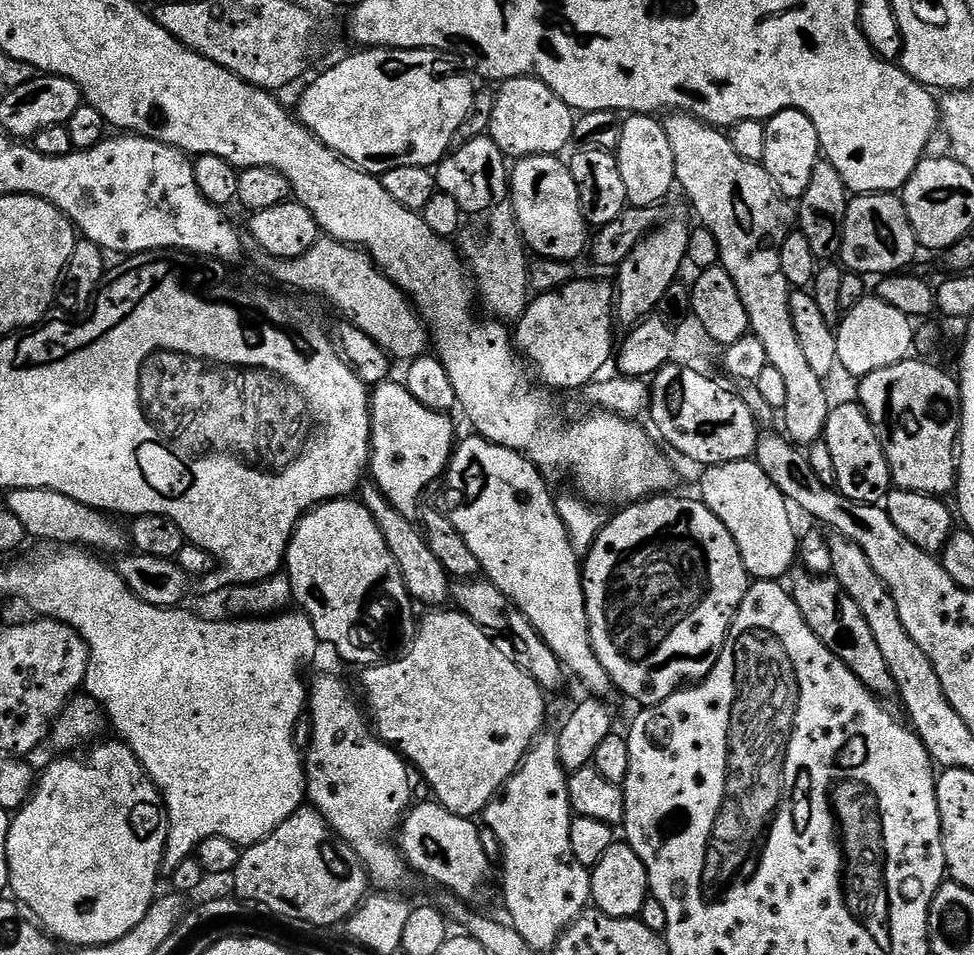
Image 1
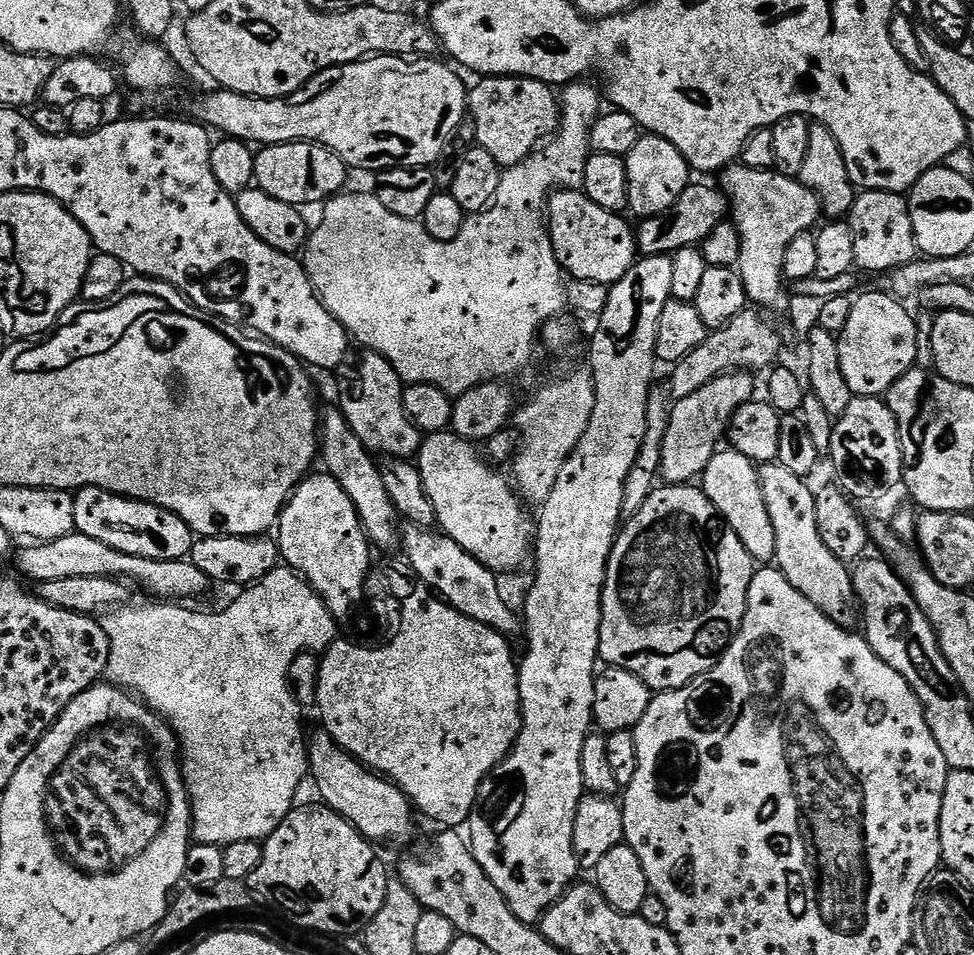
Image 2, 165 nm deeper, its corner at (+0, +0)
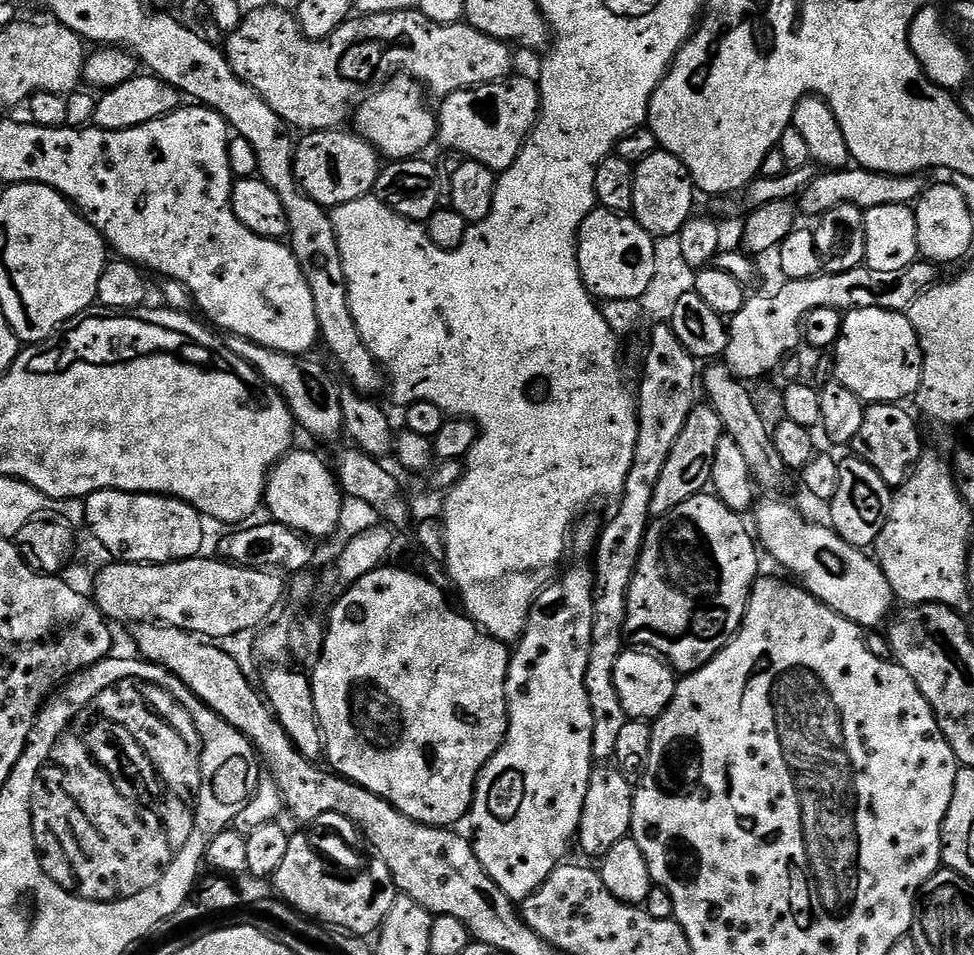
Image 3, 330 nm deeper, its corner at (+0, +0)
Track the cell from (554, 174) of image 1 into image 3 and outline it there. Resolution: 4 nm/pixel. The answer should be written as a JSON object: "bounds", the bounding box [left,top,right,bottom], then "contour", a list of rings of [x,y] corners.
{"bounds":[576,206,655,301],"contour":[[[598,206],[582,222],[580,237],[576,239],[580,277],[597,301],[641,301],[654,275],[655,244],[653,236],[631,215]]]}

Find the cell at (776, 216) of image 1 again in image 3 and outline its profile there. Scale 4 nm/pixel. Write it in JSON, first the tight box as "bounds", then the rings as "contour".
{"bounds":[798,166,925,218],"contour":[[[849,166],[839,170],[828,170],[817,175],[812,185],[799,197],[798,204],[808,216],[813,218],[834,210],[843,204],[854,204],[857,208],[865,210],[874,206],[898,206],[899,204],[915,205],[924,194],[925,181],[919,175],[891,176],[881,172],[867,172],[859,166]]]}

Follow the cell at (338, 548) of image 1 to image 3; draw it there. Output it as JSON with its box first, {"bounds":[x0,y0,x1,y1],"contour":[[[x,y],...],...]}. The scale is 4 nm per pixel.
{"bounds":[263,450,345,538],"contour":[[[293,450],[281,458],[268,474],[268,485],[264,487],[263,507],[273,521],[301,536],[330,538],[336,533],[339,515],[342,514],[345,495],[340,491],[336,473],[320,456],[312,452]]]}

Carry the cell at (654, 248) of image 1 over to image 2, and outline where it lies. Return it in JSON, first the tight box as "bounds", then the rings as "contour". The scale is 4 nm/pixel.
{"bounds":[466,256,672,926],"contour":[[[645,256],[637,259],[635,266],[621,280],[609,287],[609,298],[606,301],[605,309],[602,310],[595,321],[597,324],[596,333],[592,336],[592,368],[590,367],[592,384],[596,387],[596,401],[594,402],[592,421],[586,426],[582,438],[566,458],[566,462],[558,474],[558,482],[554,482],[554,490],[550,490],[550,498],[546,498],[544,503],[539,505],[540,520],[538,516],[534,524],[536,581],[533,582],[532,589],[529,590],[528,597],[524,600],[525,612],[522,612],[523,619],[526,621],[526,636],[528,632],[528,653],[525,654],[524,660],[522,656],[518,664],[520,674],[520,706],[522,709],[520,733],[516,739],[516,745],[508,752],[508,757],[482,782],[480,787],[482,795],[479,797],[476,807],[472,809],[472,815],[466,821],[466,829],[468,828],[469,832],[467,832],[467,835],[470,837],[470,847],[474,858],[480,863],[482,870],[486,870],[490,882],[494,882],[494,886],[498,886],[498,890],[502,894],[502,898],[506,898],[510,910],[514,910],[514,914],[522,922],[533,926],[539,925],[541,918],[546,914],[546,910],[550,910],[550,906],[554,906],[564,897],[565,892],[573,884],[577,883],[579,876],[576,875],[581,875],[582,872],[581,866],[574,854],[574,818],[578,814],[580,799],[586,794],[584,783],[582,782],[582,746],[584,745],[584,740],[590,735],[590,729],[594,724],[592,707],[594,706],[594,686],[596,685],[596,677],[598,675],[596,664],[598,665],[598,653],[600,651],[604,579],[608,569],[608,559],[622,527],[622,517],[624,516],[622,498],[624,497],[626,478],[630,478],[630,470],[634,470],[634,462],[638,458],[638,450],[642,450],[642,442],[646,438],[646,406],[648,405],[648,395],[654,386],[652,375],[655,374],[656,367],[658,367],[656,339],[660,333],[660,319],[672,295],[670,290],[671,273],[671,256]]]}

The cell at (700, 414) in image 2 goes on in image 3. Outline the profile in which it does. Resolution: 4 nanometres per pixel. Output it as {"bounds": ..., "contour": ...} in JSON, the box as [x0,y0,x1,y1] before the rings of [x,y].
{"bounds":[650,406,726,517],"contour":[[[697,406],[692,409],[690,418],[686,418],[686,426],[682,426],[682,434],[678,434],[678,442],[674,442],[674,450],[670,450],[670,458],[666,458],[662,478],[658,478],[654,502],[650,502],[653,517],[665,516],[670,510],[682,506],[682,502],[701,495],[709,487],[714,454],[718,450],[718,442],[724,435],[726,433],[722,422],[712,407]]]}

